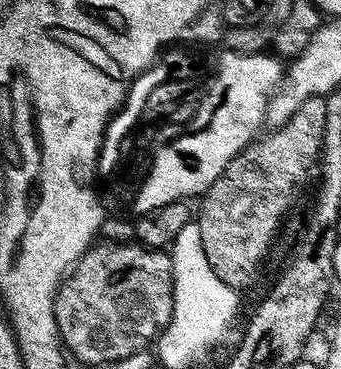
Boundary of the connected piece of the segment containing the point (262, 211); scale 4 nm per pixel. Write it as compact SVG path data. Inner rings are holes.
M310 97L286 123L247 145L215 183L203 190L204 202L198 218L202 250L214 274L233 291L246 288L259 275L304 176L311 169L313 172L317 164L325 131L324 97Z

